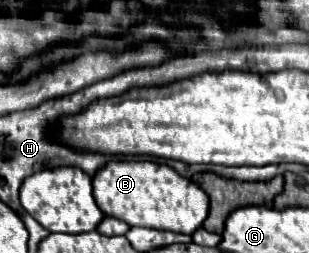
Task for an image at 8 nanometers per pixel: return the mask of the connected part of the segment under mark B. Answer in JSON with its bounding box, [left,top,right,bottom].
[92,161,208,235]

